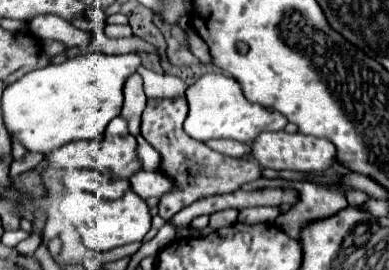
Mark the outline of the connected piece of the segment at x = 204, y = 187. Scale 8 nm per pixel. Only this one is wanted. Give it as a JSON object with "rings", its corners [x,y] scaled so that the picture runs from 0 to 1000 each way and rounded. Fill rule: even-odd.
{"rings":[[[476,363],[383,370],[378,385],[398,385],[398,400],[378,400],[368,415],[362,496],[414,570],[409,637],[429,644],[429,659],[445,674],[445,696],[409,733],[409,800],[414,807],[434,815],[465,770],[496,756],[501,741],[517,741],[517,733],[548,726],[548,719],[604,711],[620,696],[620,681],[671,659],[676,622],[666,607],[656,607],[656,593],[573,578],[476,496],[476,481],[470,481],[470,452],[481,437],[481,370]]]}

